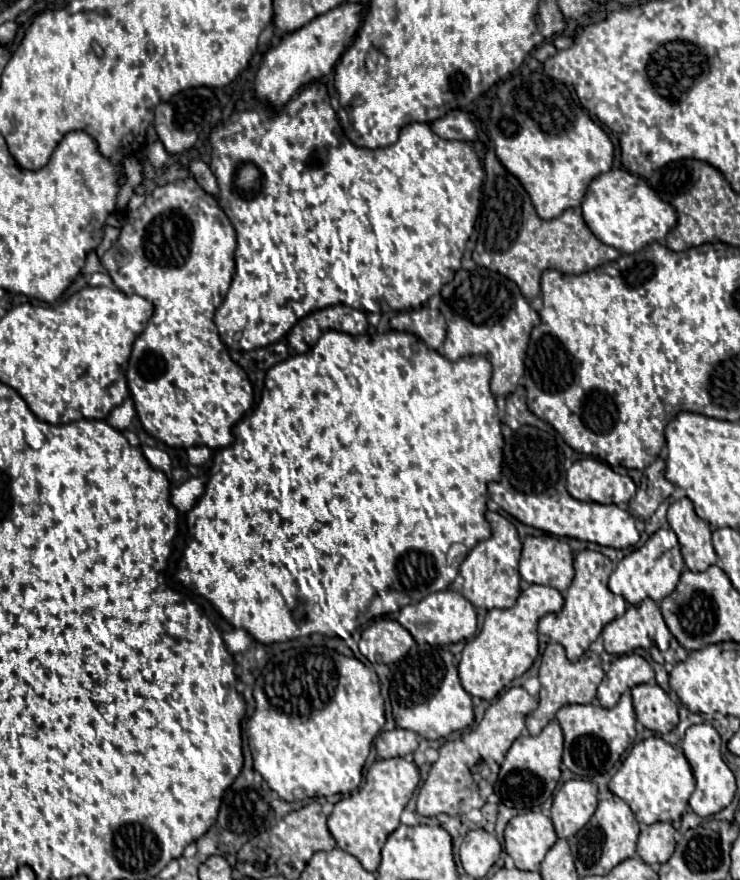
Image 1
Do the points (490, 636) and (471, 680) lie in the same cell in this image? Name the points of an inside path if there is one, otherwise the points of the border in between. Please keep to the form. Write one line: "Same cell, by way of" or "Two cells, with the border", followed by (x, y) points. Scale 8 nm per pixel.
Same cell, by way of (481, 639), (474, 678)

